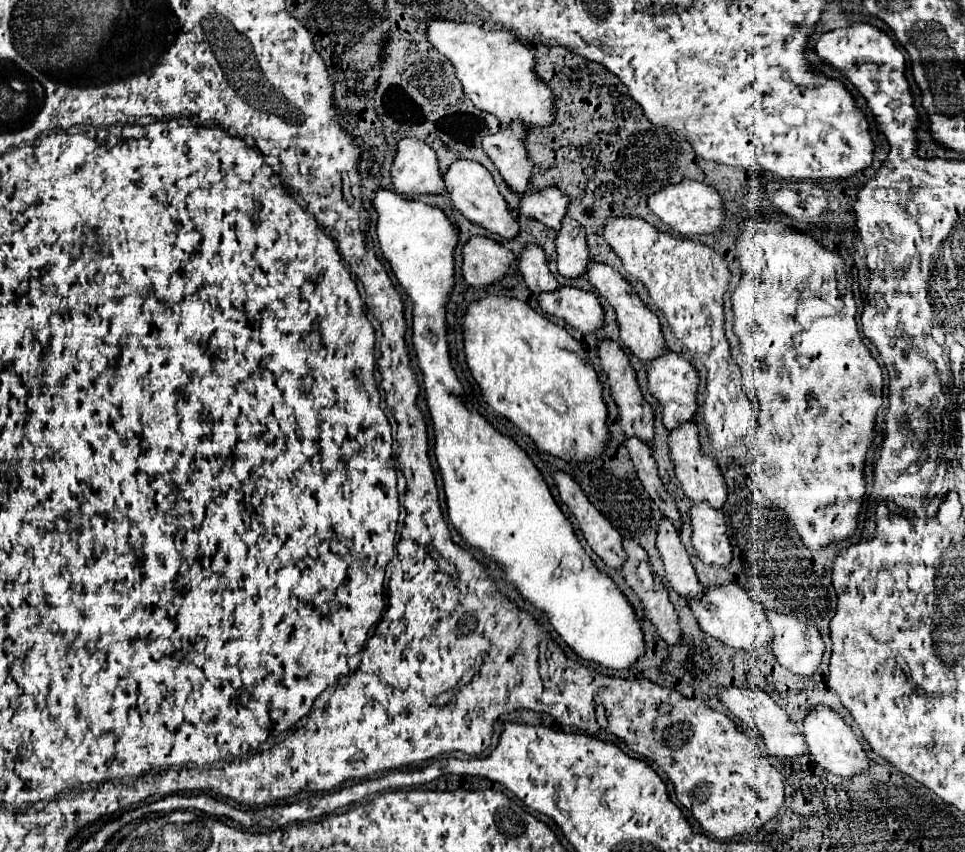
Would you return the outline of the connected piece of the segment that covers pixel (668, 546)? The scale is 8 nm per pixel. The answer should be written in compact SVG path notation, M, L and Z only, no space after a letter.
M660 519L656 547L664 561L664 571L670 587L682 597L702 597L702 585L692 569L690 557L680 541L676 527L670 519Z

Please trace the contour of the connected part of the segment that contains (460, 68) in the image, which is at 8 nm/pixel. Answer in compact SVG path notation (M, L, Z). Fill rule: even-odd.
M432 19L426 25L426 39L454 65L464 93L478 109L496 115L502 123L518 119L528 125L548 125L552 121L552 91L538 81L534 73L532 51L516 43L510 37L508 29L494 31L478 27L474 23Z

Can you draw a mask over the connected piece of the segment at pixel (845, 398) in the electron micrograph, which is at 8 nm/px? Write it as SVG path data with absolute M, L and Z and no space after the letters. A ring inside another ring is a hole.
M746 219L736 229L736 247L734 253L742 267L742 277L732 293L732 311L734 311L734 333L740 339L740 349L744 355L744 365L738 365L742 373L743 391L746 391L752 404L759 405L758 427L756 429L756 441L754 441L754 455L752 463L748 463L746 473L748 477L758 485L758 489L768 497L768 501L784 511L784 515L790 519L798 535L802 537L804 545L810 549L820 549L832 541L842 541L850 537L856 529L856 517L860 511L862 497L866 493L864 481L862 481L862 469L866 451L872 445L874 439L874 421L876 411L882 405L882 369L868 351L868 347L862 343L862 337L858 333L856 325L856 301L852 293L852 275L850 267L844 263L844 259L838 253L828 251L820 241L816 241L812 235L804 231L796 231L784 223L772 223L766 219Z

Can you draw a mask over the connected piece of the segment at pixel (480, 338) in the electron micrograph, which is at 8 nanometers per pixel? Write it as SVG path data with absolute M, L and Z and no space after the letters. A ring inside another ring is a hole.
M484 295L468 305L462 321L462 337L464 337L464 353L466 363L482 389L488 405L528 433L538 449L562 457L566 461L590 461L604 453L608 441L606 429L606 405L602 401L602 383L598 381L596 371L588 363L586 349L560 325L548 321L542 313L534 311L528 303L502 297L502 295ZM554 389L566 403L568 411L558 413L550 405L544 403L544 397Z

